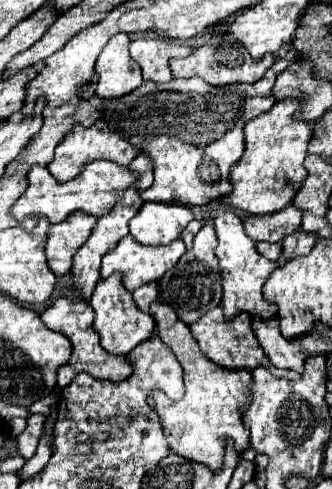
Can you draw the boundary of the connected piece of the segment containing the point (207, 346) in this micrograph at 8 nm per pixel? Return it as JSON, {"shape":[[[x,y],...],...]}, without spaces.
{"shape":[[[216,306],[214,310],[210,310],[206,316],[202,316],[198,322],[190,324],[190,330],[194,334],[194,338],[198,340],[200,344],[200,350],[210,358],[214,360],[216,364],[220,366],[226,366],[226,368],[232,368],[232,370],[254,370],[258,366],[264,366],[268,368],[274,376],[278,378],[288,378],[288,380],[300,380],[300,374],[298,372],[292,372],[292,370],[278,370],[270,364],[270,358],[264,354],[258,338],[254,336],[254,330],[252,330],[252,316],[250,314],[240,314],[238,318],[234,320],[224,320],[224,312],[220,306]]]}

